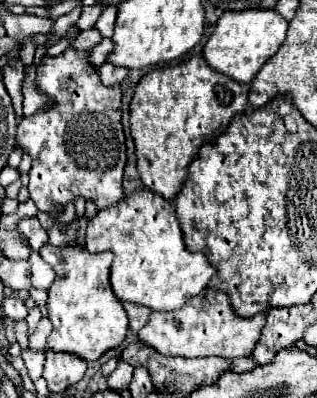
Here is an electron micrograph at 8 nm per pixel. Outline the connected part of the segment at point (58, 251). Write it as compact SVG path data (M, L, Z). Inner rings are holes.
M44 244L38 252L54 268L56 280L48 288L48 300L46 300L48 318L54 324L47 347L45 350L26 348L21 353L28 375L33 382L42 376L45 364L44 353L47 349L70 352L92 362L100 358L106 350L116 348L128 332L126 310L122 308L122 302L114 298L114 292L110 288L110 266L114 260L114 254L110 250L92 254L86 250L86 246L56 248L52 244Z

